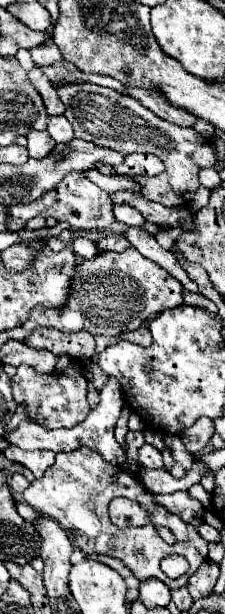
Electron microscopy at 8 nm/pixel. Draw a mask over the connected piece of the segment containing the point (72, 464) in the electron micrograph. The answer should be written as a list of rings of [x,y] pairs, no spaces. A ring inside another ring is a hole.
[[[82,447],[82,449],[72,451],[72,453],[56,455],[56,463],[52,467],[48,467],[48,471],[44,473],[42,479],[36,479],[22,493],[22,499],[32,509],[42,513],[44,517],[50,517],[56,523],[60,523],[60,527],[68,533],[70,541],[82,553],[86,553],[86,555],[88,553],[104,553],[104,555],[116,557],[140,581],[156,577],[162,583],[166,583],[170,589],[180,589],[188,583],[188,577],[200,567],[200,563],[206,559],[206,553],[208,553],[208,541],[198,535],[196,527],[184,523],[178,515],[172,515],[164,507],[156,505],[154,495],[142,485],[142,481],[128,475],[120,467],[108,465],[96,451],[92,451],[88,447]],[[114,497],[126,497],[126,499],[136,501],[142,509],[146,509],[150,513],[150,521],[142,527],[126,527],[126,529],[116,527],[108,517],[108,503]],[[156,525],[168,527],[178,541],[174,545],[164,543],[156,533]],[[172,553],[184,555],[190,563],[188,573],[178,577],[178,579],[166,577],[160,569],[160,561]]]

